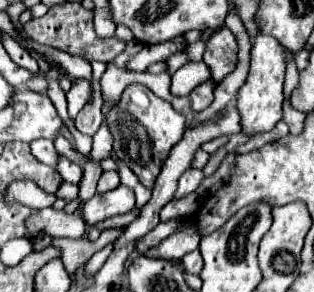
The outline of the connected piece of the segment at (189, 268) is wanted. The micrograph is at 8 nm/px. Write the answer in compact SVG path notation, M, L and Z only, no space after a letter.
M193 250L191 254L183 256L183 264L185 264L185 272L187 274L199 274L201 266L203 266L203 258L199 254L199 250Z

